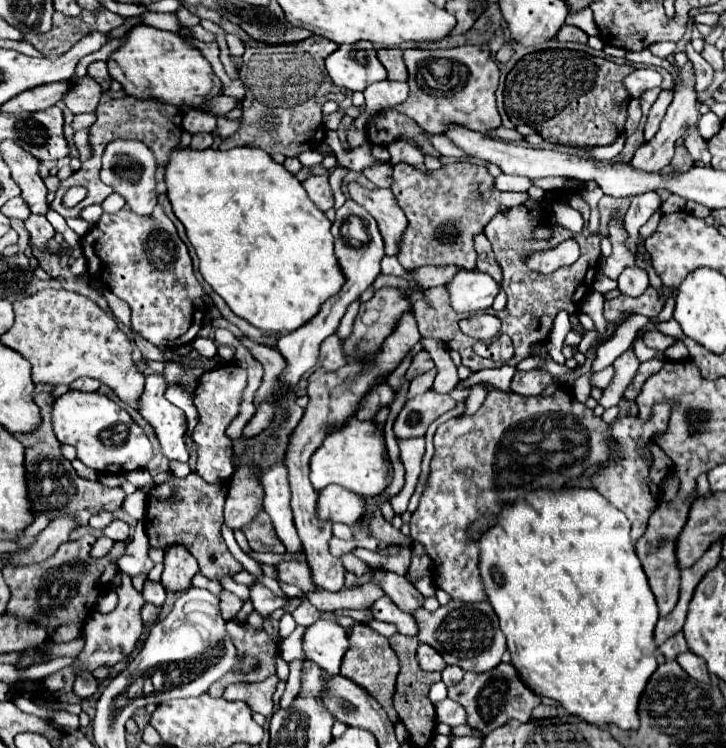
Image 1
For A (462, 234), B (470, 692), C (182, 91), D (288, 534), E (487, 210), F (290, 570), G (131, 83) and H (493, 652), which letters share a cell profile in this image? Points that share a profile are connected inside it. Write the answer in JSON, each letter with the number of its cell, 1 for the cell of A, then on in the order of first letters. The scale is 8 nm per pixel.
{"A":1,"B":2,"C":3,"D":4,"E":1,"F":5,"G":3,"H":6}

